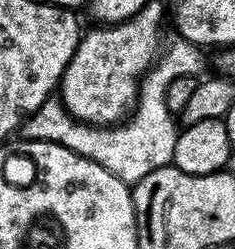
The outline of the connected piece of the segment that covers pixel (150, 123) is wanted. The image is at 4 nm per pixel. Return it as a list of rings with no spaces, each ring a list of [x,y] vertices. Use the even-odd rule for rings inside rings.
[[[175,36],[173,40],[171,45],[169,42],[165,46],[164,55],[159,56],[142,78],[138,103],[129,119],[109,127],[87,125],[85,121],[77,121],[63,107],[61,100],[51,99],[45,101],[32,116],[22,122],[21,136],[28,141],[60,143],[60,147],[68,147],[68,151],[76,151],[76,155],[92,159],[92,163],[104,167],[104,171],[116,175],[116,179],[131,187],[144,179],[144,175],[171,164],[180,129],[176,124],[175,114],[168,111],[168,86],[181,77],[201,74],[203,53],[199,46],[183,37]]]

